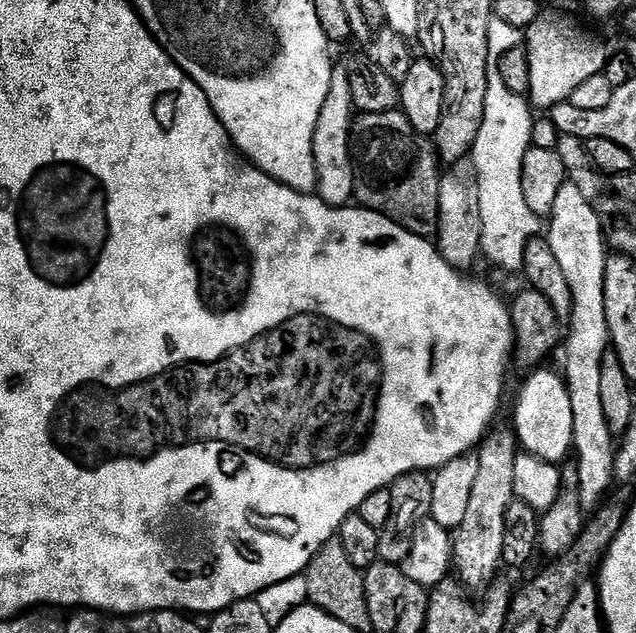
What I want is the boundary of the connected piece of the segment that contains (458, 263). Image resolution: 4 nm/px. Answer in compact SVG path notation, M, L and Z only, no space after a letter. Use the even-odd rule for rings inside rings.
M471 159L459 160L457 164L443 169L438 186L438 214L440 227L437 228L434 243L442 258L457 270L468 270L472 263L481 259L482 210L478 206L478 174Z

